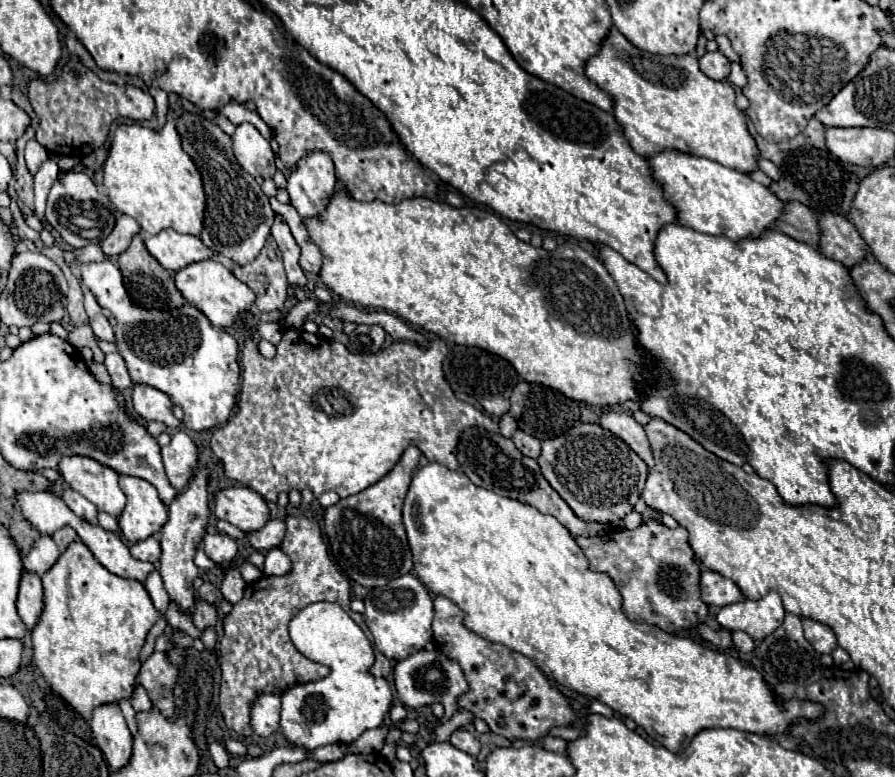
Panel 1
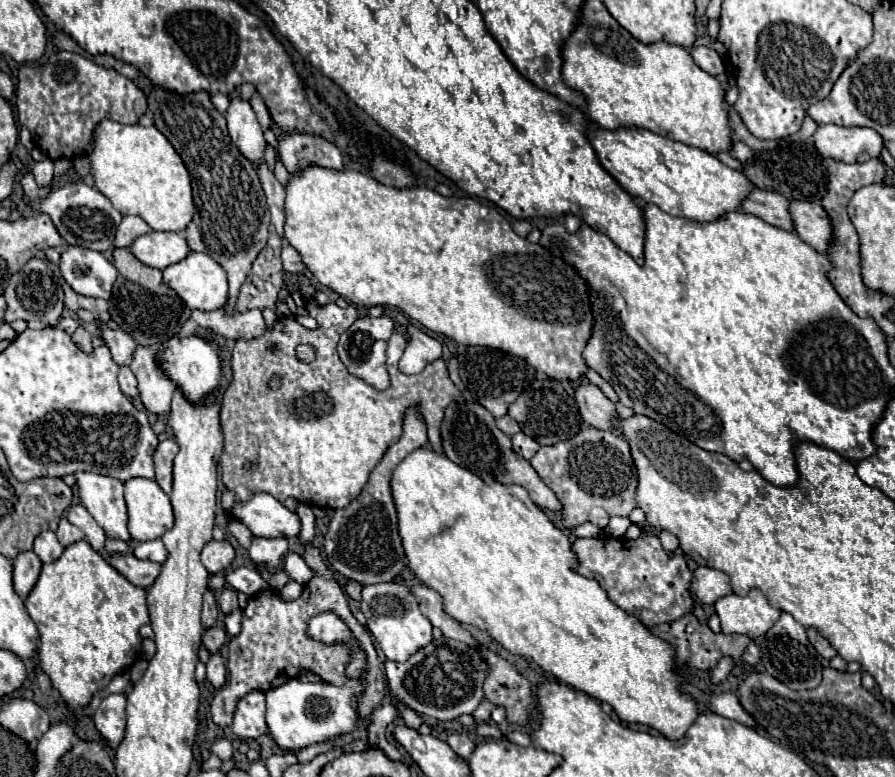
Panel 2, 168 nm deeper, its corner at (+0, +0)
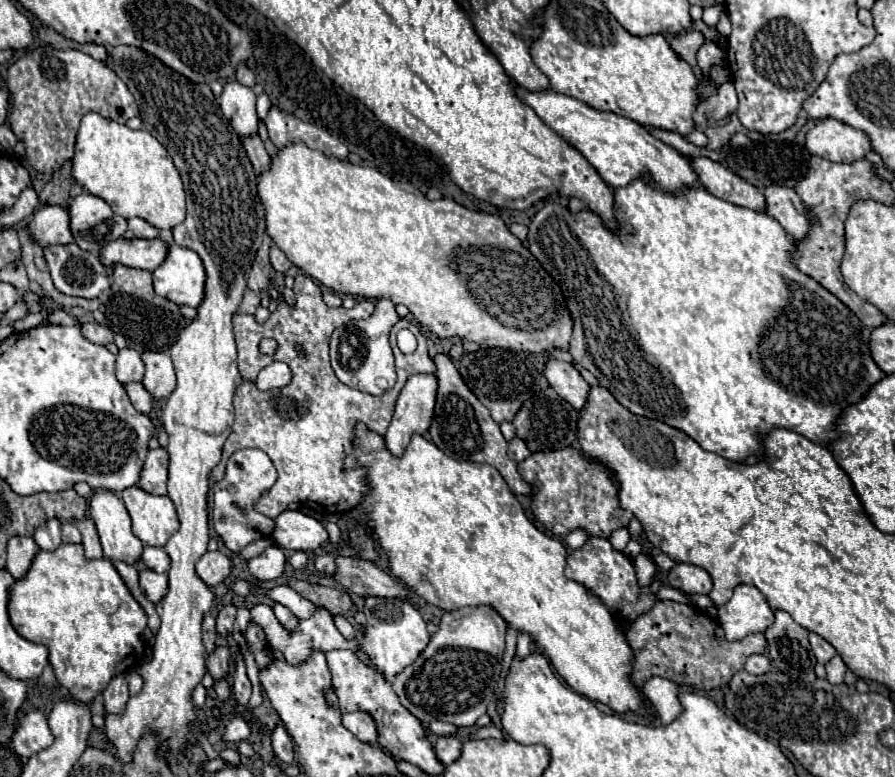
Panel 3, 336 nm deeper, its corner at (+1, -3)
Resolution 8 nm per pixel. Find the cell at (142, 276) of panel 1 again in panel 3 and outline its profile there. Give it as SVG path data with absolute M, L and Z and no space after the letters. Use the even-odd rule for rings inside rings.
M117 263L113 267L113 289L107 303L105 317L113 333L121 333L127 341L127 347L143 353L143 351L163 351L167 353L175 341L179 339L181 331L185 329L187 321L179 311L179 305L171 303L165 297L157 297L153 291L153 277L151 271L133 269Z

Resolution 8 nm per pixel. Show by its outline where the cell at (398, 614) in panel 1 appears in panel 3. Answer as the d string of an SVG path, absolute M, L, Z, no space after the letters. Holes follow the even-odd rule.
M365 597L363 613L367 615L367 627L365 637L357 641L343 641L341 649L363 649L375 665L393 679L399 671L403 671L407 665L411 665L417 655L427 647L429 643L429 631L427 623L421 617L421 613L411 607L409 603L403 603L399 599L383 599L383 597Z

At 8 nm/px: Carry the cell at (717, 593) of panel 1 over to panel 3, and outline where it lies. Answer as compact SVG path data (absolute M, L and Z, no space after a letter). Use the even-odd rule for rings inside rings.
M677 563L677 567L667 573L667 581L671 587L679 589L685 595L701 595L713 589L713 581L709 573L689 563Z

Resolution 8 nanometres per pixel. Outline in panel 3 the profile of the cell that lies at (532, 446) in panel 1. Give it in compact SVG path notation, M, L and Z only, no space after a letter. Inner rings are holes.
M515 437L515 439L509 441L509 457L511 457L513 461L521 463L521 461L525 461L529 455L531 455L531 451L529 451L527 445L523 443L523 439Z

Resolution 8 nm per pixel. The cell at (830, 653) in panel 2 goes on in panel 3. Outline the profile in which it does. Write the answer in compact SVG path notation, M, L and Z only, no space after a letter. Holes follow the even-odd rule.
M809 633L809 643L811 643L811 649L813 649L813 653L815 653L817 663L821 663L821 665L829 663L829 661L837 655L835 647L829 645L829 643L827 643L823 637L819 637L817 633Z

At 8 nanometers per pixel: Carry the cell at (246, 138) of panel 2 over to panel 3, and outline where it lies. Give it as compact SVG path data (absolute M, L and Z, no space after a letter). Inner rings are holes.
M229 81L223 89L223 95L219 97L219 107L241 139L257 133L259 119L255 113L255 93L249 87Z

